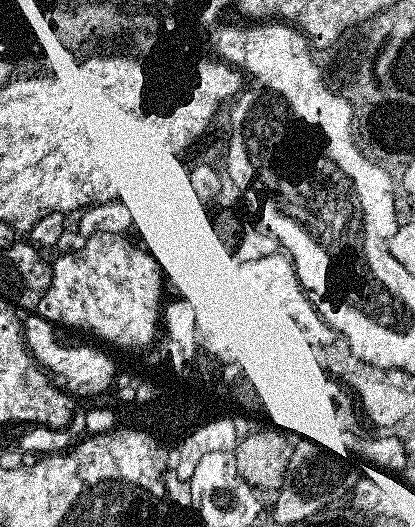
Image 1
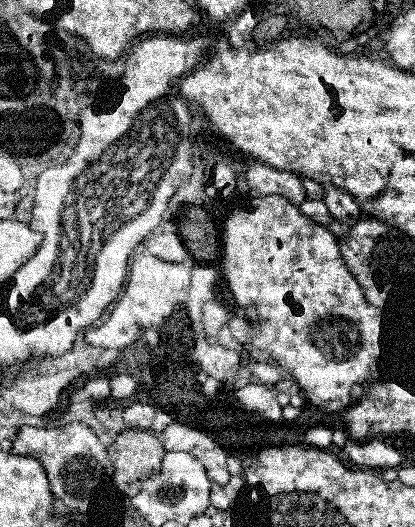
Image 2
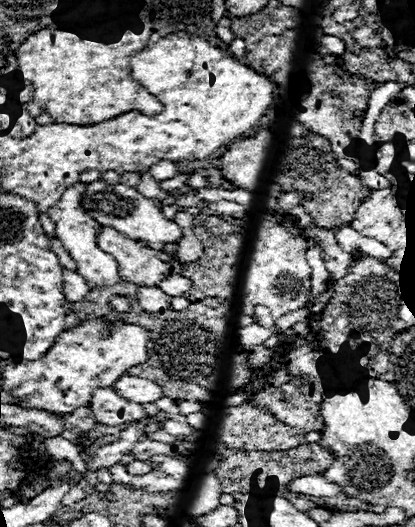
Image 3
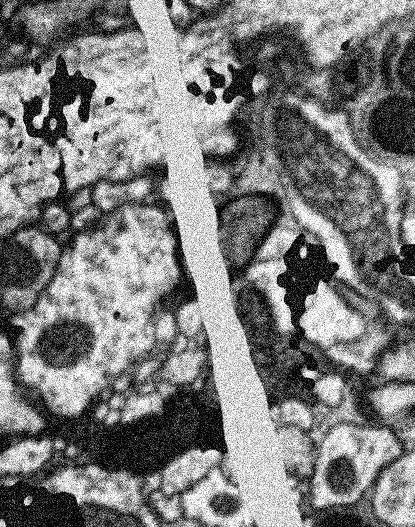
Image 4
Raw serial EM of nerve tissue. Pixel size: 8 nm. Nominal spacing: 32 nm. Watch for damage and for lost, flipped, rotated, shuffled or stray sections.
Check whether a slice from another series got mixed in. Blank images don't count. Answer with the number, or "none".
3

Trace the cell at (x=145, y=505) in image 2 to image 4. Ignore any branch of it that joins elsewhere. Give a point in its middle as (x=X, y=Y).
(x=213, y=502)

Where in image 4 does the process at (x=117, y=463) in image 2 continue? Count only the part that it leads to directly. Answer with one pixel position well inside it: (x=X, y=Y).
(x=289, y=449)

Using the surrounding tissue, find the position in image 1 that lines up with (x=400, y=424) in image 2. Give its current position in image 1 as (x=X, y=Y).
(x=17, y=412)

